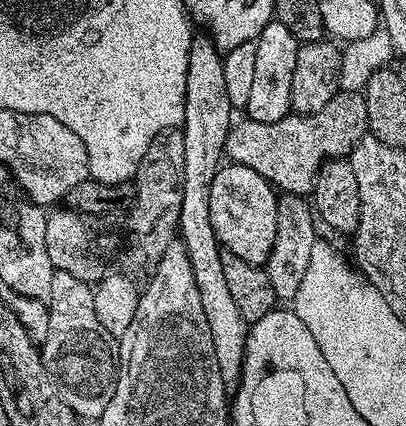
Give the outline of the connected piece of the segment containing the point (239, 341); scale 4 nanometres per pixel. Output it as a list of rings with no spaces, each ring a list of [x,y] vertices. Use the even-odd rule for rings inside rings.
[[[210,38],[202,39],[192,39],[189,54],[185,114],[181,125],[185,138],[185,186],[177,232],[181,242],[187,247],[189,262],[193,266],[193,278],[197,278],[197,294],[201,294],[201,306],[205,309],[205,322],[209,322],[209,334],[213,334],[213,351],[217,354],[221,378],[224,385],[235,386],[243,372],[249,325],[245,318],[241,318],[237,301],[233,299],[233,294],[225,283],[225,270],[221,267],[224,249],[215,237],[213,222],[209,218],[209,190],[225,160],[233,109],[229,94],[225,91],[223,56]]]

